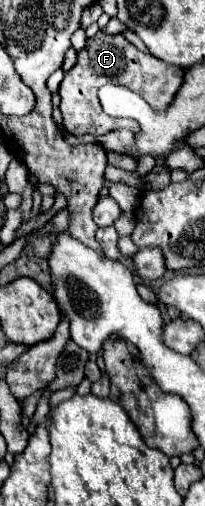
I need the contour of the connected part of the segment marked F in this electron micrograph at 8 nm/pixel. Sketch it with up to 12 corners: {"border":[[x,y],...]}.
{"border":[[98,32],[60,84],[74,136],[136,120],[104,114],[98,88],[120,84],[166,110],[184,70]]}

